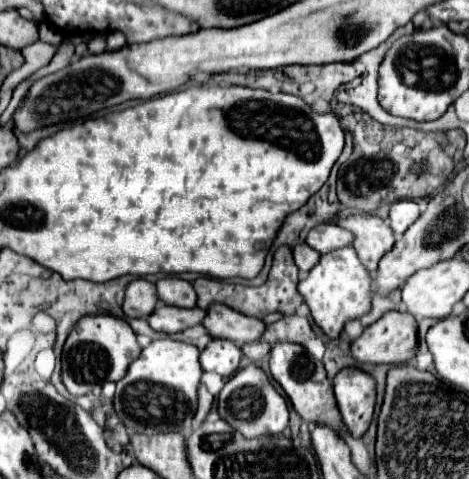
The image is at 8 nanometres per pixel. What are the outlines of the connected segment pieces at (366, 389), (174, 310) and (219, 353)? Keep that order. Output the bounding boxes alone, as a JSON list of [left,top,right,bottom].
[[334,368,374,438],[148,304,204,334],[200,340,242,378]]

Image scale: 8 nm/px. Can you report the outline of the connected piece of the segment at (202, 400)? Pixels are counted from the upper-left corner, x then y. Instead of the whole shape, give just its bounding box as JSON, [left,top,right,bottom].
[194,384,214,426]

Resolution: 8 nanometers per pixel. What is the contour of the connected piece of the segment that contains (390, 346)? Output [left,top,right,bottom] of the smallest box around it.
[350,312,418,364]

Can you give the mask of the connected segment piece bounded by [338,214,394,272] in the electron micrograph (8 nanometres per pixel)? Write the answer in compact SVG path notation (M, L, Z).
M354 214L338 220L338 226L354 234L352 246L356 248L360 262L374 272L380 258L394 246L394 232L386 220L374 214Z

